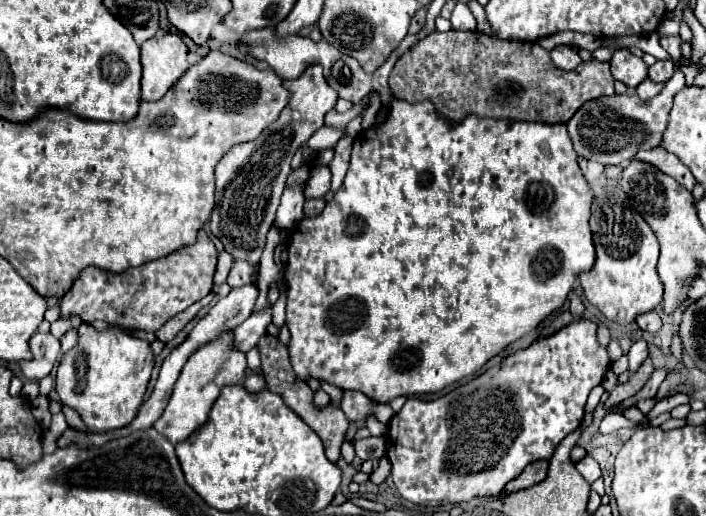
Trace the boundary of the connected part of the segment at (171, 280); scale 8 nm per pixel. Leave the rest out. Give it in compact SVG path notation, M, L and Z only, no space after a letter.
M199 230L197 242L193 246L179 248L173 254L145 262L139 268L127 268L121 274L103 272L97 268L83 270L73 288L63 296L61 314L77 314L83 322L103 320L131 330L157 332L169 318L183 312L211 292L215 264L215 244L209 240L205 230Z

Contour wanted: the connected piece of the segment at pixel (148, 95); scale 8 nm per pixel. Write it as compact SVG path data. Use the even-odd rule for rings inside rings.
M157 34L141 46L141 98L159 100L191 66L185 44L177 34Z

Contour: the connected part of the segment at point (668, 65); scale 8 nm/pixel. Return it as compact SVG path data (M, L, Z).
M659 60L659 62L655 62L655 64L649 68L649 76L647 76L647 78L651 78L651 80L657 82L657 84L661 84L661 82L667 82L667 80L673 76L673 72L675 72L673 62L669 62L669 60Z

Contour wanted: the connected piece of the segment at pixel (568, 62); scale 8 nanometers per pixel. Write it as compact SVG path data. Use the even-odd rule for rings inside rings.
M557 46L549 54L551 54L555 66L561 68L561 70L573 70L583 62L573 46Z

